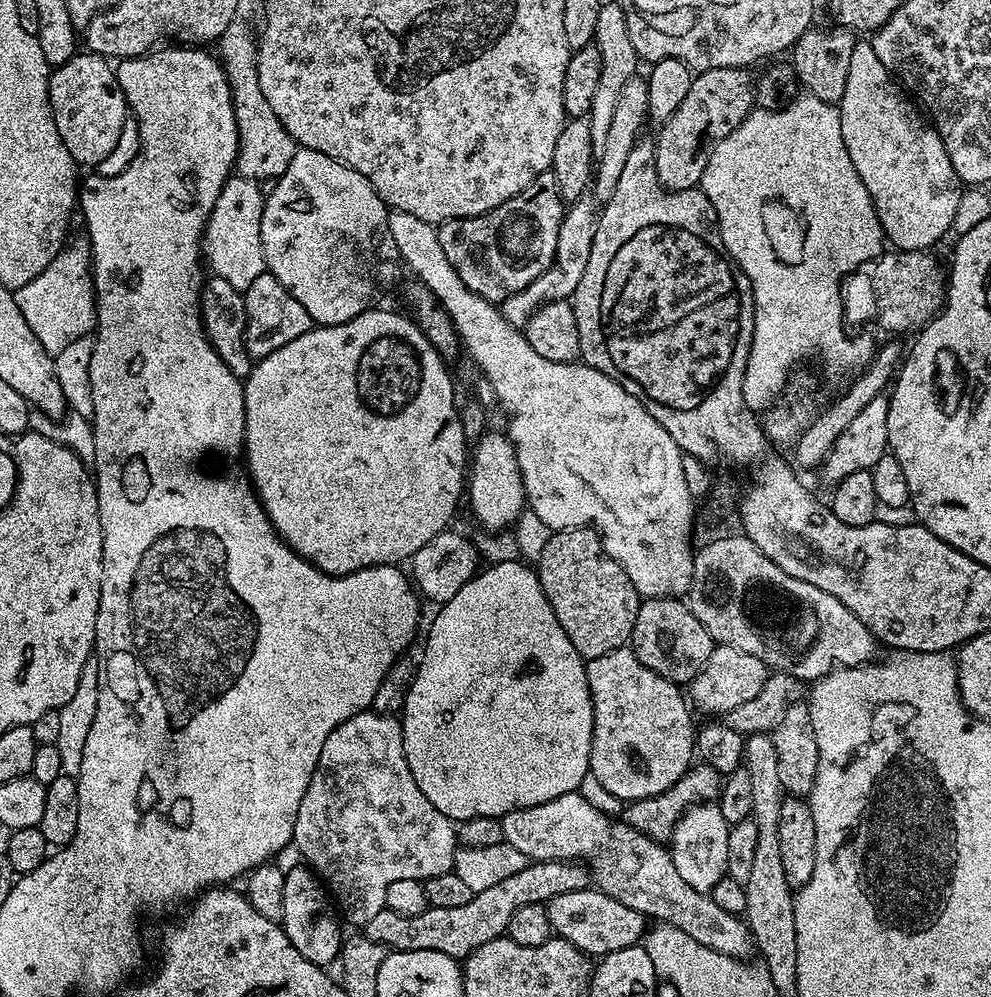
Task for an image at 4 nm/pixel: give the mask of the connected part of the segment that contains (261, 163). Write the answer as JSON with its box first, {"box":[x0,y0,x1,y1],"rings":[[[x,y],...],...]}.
{"box":[218,22,298,182],"rings":[[[234,22],[220,35],[218,41],[218,59],[224,66],[224,74],[228,85],[232,88],[232,104],[236,108],[236,126],[240,131],[240,153],[236,155],[235,171],[247,180],[257,182],[271,181],[281,176],[290,166],[290,158],[294,158],[298,147],[292,135],[278,122],[274,110],[270,110],[270,102],[262,94],[262,86],[258,86],[258,70],[256,69],[257,41],[248,33],[248,28],[241,22]]]}

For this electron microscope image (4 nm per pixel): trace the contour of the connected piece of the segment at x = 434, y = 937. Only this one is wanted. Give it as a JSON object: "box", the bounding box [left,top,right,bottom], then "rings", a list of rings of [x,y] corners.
{"box":[362,860,589,962],"rings":[[[538,860],[510,874],[502,882],[498,882],[498,886],[490,886],[490,890],[475,893],[472,900],[466,902],[466,906],[429,906],[425,912],[419,912],[417,916],[403,916],[384,907],[381,912],[374,914],[374,918],[370,918],[368,924],[363,925],[362,932],[374,942],[398,952],[438,950],[460,962],[478,946],[501,939],[508,931],[510,918],[514,918],[514,914],[518,914],[522,906],[547,905],[548,901],[558,898],[558,894],[570,894],[574,890],[589,887],[589,884],[589,873],[575,863]]]}

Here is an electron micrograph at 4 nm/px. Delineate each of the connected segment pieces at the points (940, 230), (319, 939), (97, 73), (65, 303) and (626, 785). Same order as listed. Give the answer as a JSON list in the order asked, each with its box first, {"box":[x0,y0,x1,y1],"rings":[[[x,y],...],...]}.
[{"box":[838,42,962,252],"rings":[[[857,42],[850,54],[850,74],[846,74],[844,93],[838,101],[844,141],[866,190],[872,196],[887,243],[901,252],[923,252],[952,232],[962,184],[940,133],[926,123],[921,109],[907,98],[892,73],[882,66],[878,54],[874,54],[871,43]]]},{"box":[278,866,342,966],"rings":[[[301,866],[284,874],[282,918],[278,923],[284,929],[286,938],[294,942],[294,950],[298,950],[298,954],[302,954],[302,958],[310,958],[310,962],[321,966],[335,965],[342,947],[341,921],[334,908],[332,913],[331,907],[333,908],[333,905],[330,903],[330,896],[325,885],[311,868]]]},{"box":[48,54,130,166],"rings":[[[77,54],[51,69],[48,77],[48,97],[52,102],[52,117],[60,135],[76,136],[76,148],[71,149],[77,165],[97,166],[118,146],[123,126],[130,120],[128,100],[120,88],[116,68],[105,57]]]},{"box":[14,238,98,354],"rings":[[[81,238],[71,244],[72,241],[61,248],[54,262],[50,262],[42,274],[14,292],[18,310],[22,310],[22,318],[26,318],[26,326],[34,330],[38,342],[49,354],[57,354],[80,337],[87,337],[93,331],[98,311],[94,299],[94,280],[90,275],[93,269],[89,241]]]},{"box":[587,646,694,802],"rings":[[[625,646],[610,654],[587,661],[588,685],[592,699],[592,749],[588,759],[590,774],[602,782],[610,795],[620,802],[649,800],[651,796],[661,796],[678,778],[682,778],[693,763],[694,732],[692,736],[692,716],[688,713],[689,701],[682,693],[681,685],[671,684],[666,678],[654,674]]]}]

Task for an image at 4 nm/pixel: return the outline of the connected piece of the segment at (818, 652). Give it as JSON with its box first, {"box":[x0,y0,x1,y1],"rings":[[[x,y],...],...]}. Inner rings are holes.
{"box":[800,580,878,682],"rings":[[[804,580],[804,596],[816,604],[816,612],[820,612],[820,644],[804,656],[804,672],[800,672],[800,682],[815,682],[820,677],[832,671],[833,668],[858,668],[861,664],[869,663],[878,649],[875,636],[858,622],[858,618],[834,594],[826,594],[826,590],[818,590],[816,584]]]}

